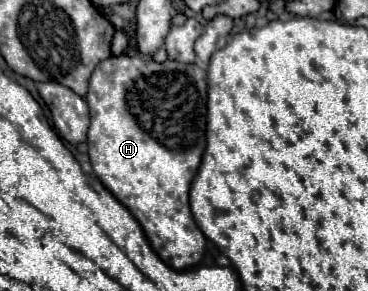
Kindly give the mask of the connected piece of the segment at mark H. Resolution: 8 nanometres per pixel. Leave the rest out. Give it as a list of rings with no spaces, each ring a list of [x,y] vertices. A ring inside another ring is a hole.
[[[111,56],[99,62],[89,78],[87,106],[91,114],[87,146],[93,174],[133,214],[151,248],[167,266],[175,270],[199,266],[205,236],[191,216],[189,186],[205,150],[205,70],[173,60],[157,64],[141,56]]]

